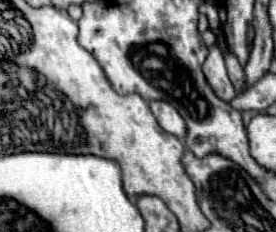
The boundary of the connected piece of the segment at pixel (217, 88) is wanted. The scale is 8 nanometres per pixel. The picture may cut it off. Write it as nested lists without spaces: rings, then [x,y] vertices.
[[[213,45],[209,49],[209,55],[203,63],[203,73],[211,85],[211,89],[215,91],[215,95],[223,101],[231,101],[237,93],[227,77],[227,69],[225,69],[225,61],[223,61],[223,55],[221,55],[221,49],[217,45]]]

